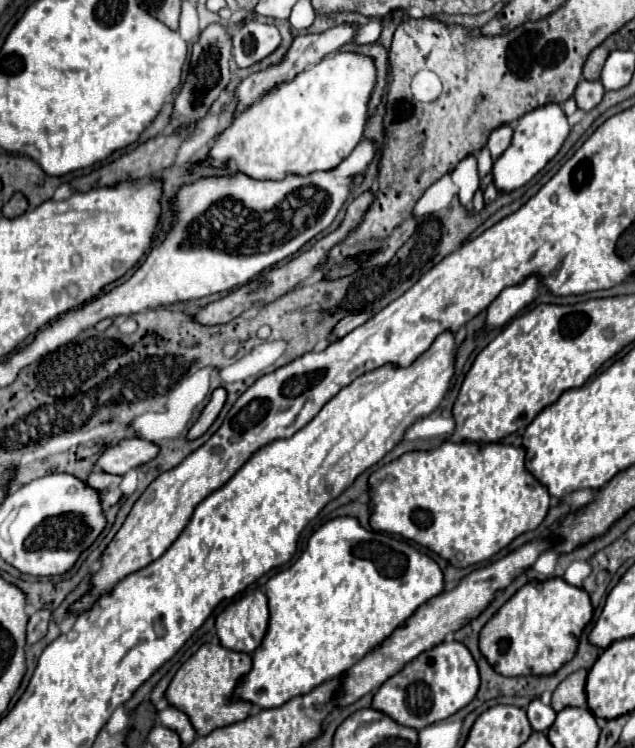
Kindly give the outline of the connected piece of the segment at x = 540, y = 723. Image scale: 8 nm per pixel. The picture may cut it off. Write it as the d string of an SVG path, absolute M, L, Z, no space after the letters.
M532 700L528 706L528 720L536 732L546 732L554 724L556 712L552 706L542 704L540 700Z

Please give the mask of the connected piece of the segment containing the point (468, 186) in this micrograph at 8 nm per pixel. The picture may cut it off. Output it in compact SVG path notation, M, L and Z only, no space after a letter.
M468 156L460 162L460 166L452 172L452 180L454 184L458 184L460 192L458 198L462 202L462 206L468 206L474 198L474 192L478 190L478 172L476 172L476 158Z

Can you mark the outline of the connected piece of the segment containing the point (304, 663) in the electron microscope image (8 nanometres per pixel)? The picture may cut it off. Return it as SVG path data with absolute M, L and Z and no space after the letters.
M340 516L320 526L308 540L302 556L288 570L278 572L266 584L270 624L262 644L254 650L252 670L236 688L242 700L262 708L276 708L290 698L316 688L346 672L368 652L386 642L422 604L444 592L440 566L412 544L386 534L374 534L360 526L354 516Z

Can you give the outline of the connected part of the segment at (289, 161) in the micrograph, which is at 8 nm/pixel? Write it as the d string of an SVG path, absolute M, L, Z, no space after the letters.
M336 52L328 58L322 58L316 66L298 74L292 82L280 84L276 90L268 92L262 100L238 114L232 120L232 126L222 132L222 136L210 150L210 164L214 168L234 164L248 176L260 180L282 180L286 174L310 174L314 170L332 170L362 140L372 88L374 64L370 58L356 56L350 52Z

